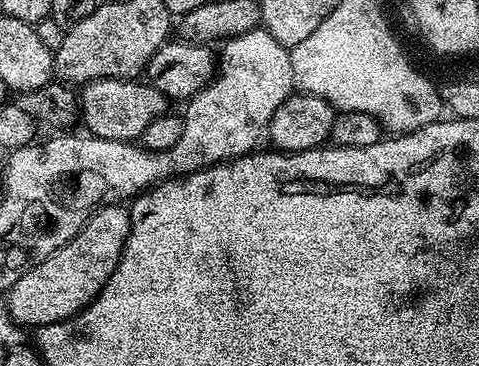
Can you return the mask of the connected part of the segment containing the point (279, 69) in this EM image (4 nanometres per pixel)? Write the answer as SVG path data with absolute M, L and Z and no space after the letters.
M265 28L250 30L247 34L237 34L235 38L227 38L221 46L222 55L217 55L213 80L185 103L186 118L181 119L182 135L172 148L151 152L134 142L117 142L93 136L84 136L78 142L78 146L74 146L74 154L90 154L90 186L93 187L89 195L91 199L102 199L111 204L126 200L122 198L133 200L160 182L194 174L197 170L207 170L210 166L218 166L234 158L243 158L257 147L254 145L261 138L263 141L276 108L280 108L280 104L284 104L295 89L290 51L287 47L281 46Z

